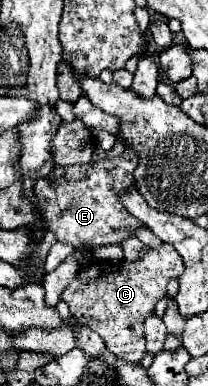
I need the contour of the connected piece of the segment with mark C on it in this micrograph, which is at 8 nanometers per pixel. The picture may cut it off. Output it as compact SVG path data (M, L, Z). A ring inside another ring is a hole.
M163 244L157 250L147 248L139 262L93 262L89 270L81 270L75 282L63 290L61 300L69 304L71 314L77 314L77 318L89 318L85 324L105 340L107 348L115 356L129 362L139 362L145 354L143 322L149 314L153 314L157 300L167 294L167 284L179 278L183 270L185 266L177 250L169 244Z

